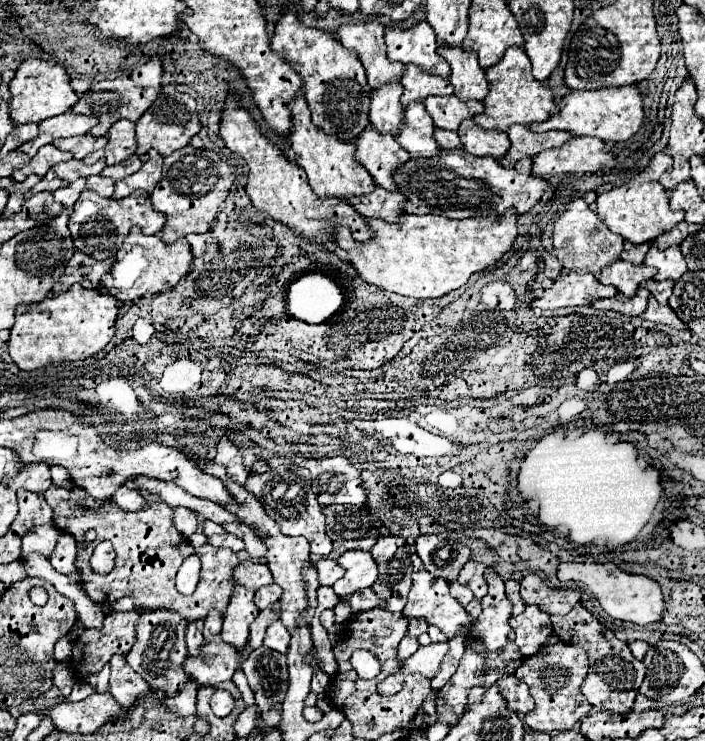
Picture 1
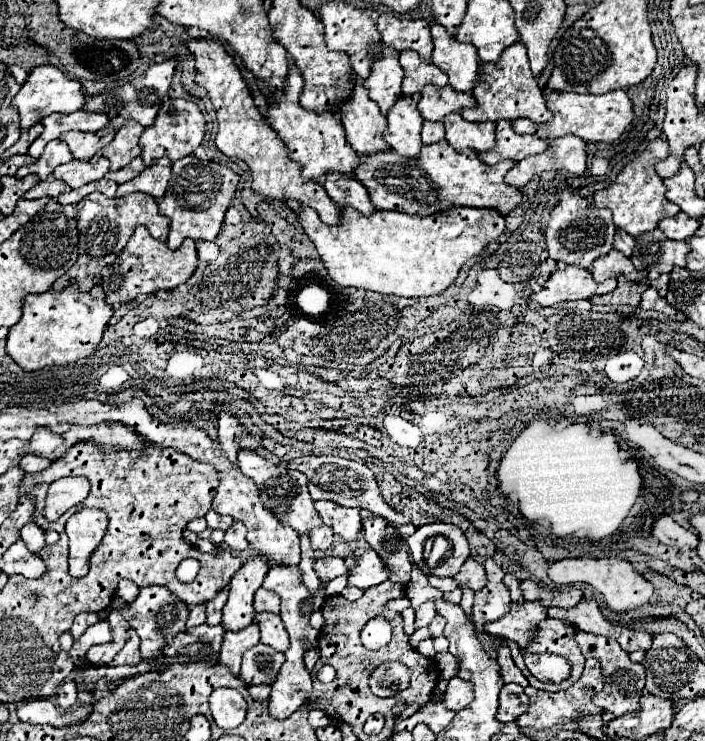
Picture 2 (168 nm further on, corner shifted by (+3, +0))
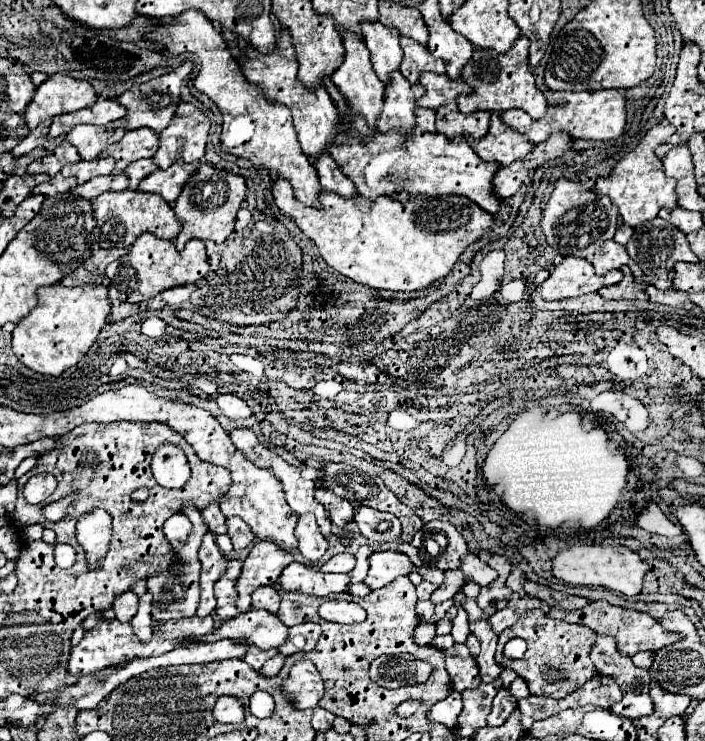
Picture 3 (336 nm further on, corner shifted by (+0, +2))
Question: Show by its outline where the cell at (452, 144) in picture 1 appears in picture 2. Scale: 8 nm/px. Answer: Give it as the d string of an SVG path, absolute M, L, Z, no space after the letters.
M425 121L423 123L423 129L421 129L421 139L423 143L437 143L445 137L445 129L443 129L443 123L437 121L437 123L431 123L431 121Z

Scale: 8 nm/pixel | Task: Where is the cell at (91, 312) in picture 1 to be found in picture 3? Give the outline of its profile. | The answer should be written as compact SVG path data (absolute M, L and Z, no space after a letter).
M62 285L40 287L38 305L16 325L12 333L12 349L28 369L58 377L88 353L108 315L110 299L104 285L80 285L72 289Z

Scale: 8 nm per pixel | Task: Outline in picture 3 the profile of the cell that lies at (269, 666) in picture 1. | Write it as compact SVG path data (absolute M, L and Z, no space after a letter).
M250 645L248 653L244 655L244 661L246 661L254 671L260 671L260 667L262 667L268 659L272 659L274 655L278 655L278 649L268 649L268 651L264 651L264 649L258 649L258 647Z

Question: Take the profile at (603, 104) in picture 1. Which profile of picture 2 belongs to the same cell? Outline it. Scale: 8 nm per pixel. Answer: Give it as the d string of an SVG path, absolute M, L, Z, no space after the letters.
M609 91L605 95L579 95L579 93L559 93L555 101L549 103L553 111L553 121L533 123L527 119L515 119L513 131L521 135L535 135L541 139L557 139L563 135L577 135L583 141L605 141L613 143L623 135L627 125L633 119L633 105L625 91Z

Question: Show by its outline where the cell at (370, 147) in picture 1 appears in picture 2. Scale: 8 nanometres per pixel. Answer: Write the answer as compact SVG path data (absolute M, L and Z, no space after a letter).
M355 77L353 91L343 103L341 123L345 127L347 141L357 151L357 155L389 151L389 145L383 141L387 121L379 111L379 105L369 99L361 77Z

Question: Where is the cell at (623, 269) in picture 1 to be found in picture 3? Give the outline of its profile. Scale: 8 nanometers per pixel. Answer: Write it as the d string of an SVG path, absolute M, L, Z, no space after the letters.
M606 241L596 253L594 253L594 259L592 259L592 265L594 265L594 271L596 275L604 275L612 269L620 269L622 265L628 265L634 273L634 277L640 277L642 271L640 267L630 259L630 255L626 253L626 247L618 245L616 241Z

